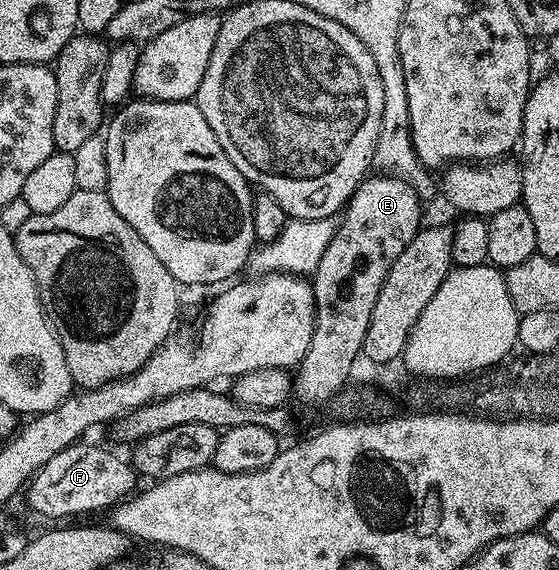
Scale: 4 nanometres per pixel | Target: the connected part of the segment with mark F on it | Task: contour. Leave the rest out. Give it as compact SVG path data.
M73 444L67 446L58 456L46 460L46 464L38 471L26 487L28 494L28 506L36 514L44 518L64 518L60 520L72 520L75 514L92 514L95 510L107 511L115 504L122 502L125 496L131 495L132 485L138 481L133 467L127 461L124 462L116 454L103 450L100 446L84 446L85 444Z

